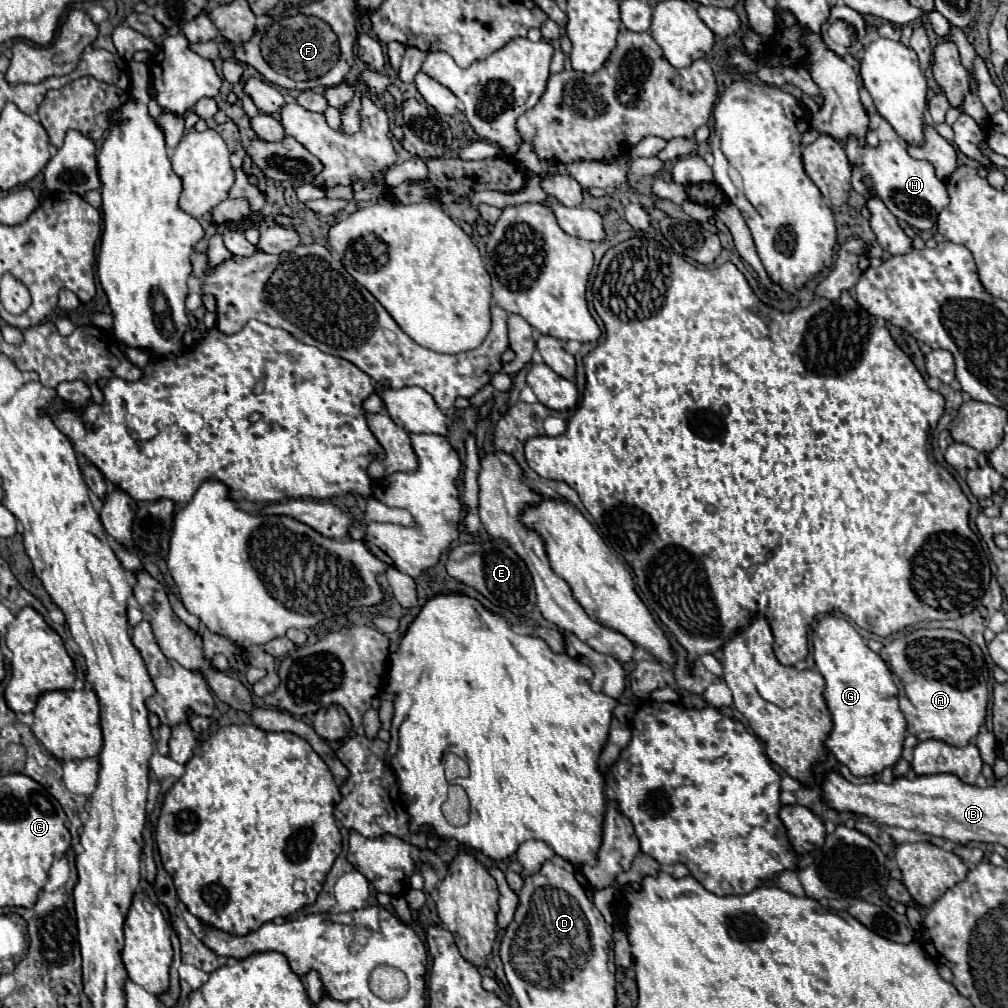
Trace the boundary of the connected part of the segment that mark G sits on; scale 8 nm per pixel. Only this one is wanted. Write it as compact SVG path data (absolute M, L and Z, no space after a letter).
M826 615L817 623L813 631L813 651L815 651L813 653L815 665L825 677L825 687L827 687L825 699L833 717L833 731L825 741L827 749L837 757L839 763L847 765L853 775L871 777L881 773L885 767L893 767L901 759L907 723L899 709L899 699L897 699L899 689L893 681L889 667L883 663L883 659L879 659L877 653L873 653L867 647L867 643L851 623L835 615Z

